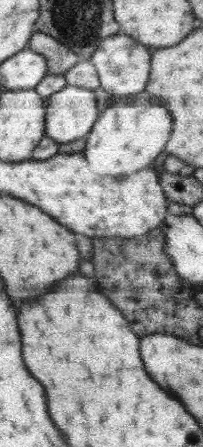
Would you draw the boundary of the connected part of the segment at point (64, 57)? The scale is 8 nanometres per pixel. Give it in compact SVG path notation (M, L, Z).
M34 32L27 48L44 54L49 62L49 74L61 74L70 71L81 59L70 47L63 45L50 34Z

